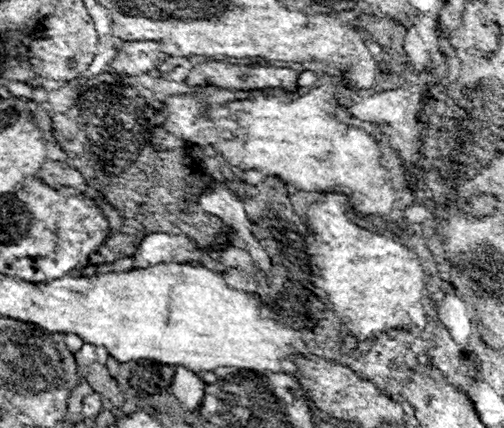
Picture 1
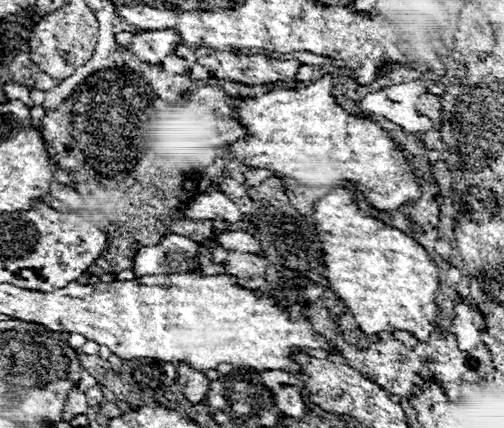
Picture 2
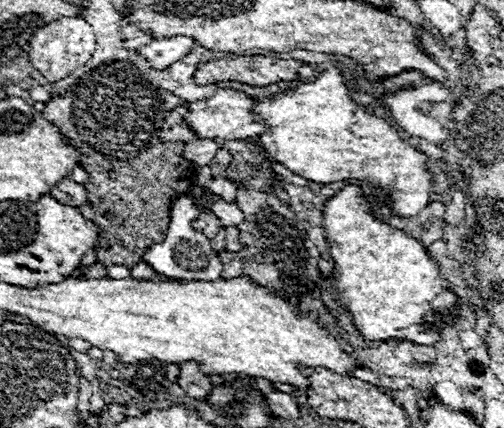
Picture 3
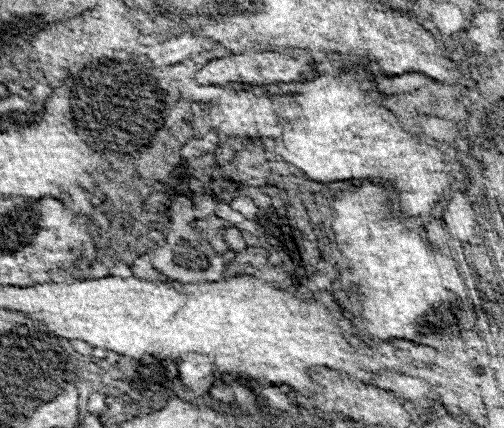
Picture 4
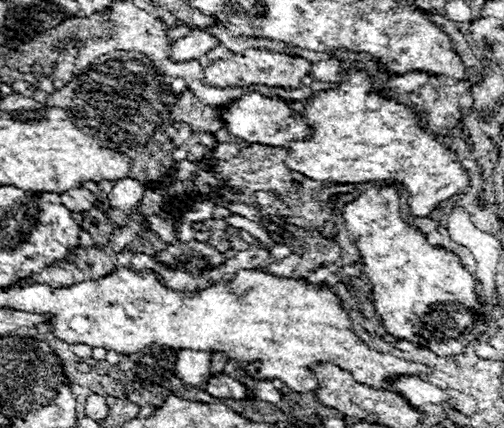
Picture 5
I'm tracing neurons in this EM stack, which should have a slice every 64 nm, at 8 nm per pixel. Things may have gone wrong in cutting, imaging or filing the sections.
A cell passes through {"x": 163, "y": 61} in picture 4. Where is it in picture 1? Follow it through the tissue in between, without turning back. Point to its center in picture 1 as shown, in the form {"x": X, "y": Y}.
{"x": 134, "y": 58}

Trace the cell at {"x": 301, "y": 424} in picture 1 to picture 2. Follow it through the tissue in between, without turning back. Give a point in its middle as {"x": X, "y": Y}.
{"x": 288, "y": 399}

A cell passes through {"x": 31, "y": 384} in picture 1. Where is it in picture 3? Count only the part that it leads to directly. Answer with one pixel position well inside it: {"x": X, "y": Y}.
{"x": 27, "y": 381}

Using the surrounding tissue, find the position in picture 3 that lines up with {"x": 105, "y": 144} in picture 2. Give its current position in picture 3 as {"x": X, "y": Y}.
{"x": 107, "y": 137}

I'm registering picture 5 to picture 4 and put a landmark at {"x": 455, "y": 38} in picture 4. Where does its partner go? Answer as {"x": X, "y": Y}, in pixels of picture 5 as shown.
{"x": 460, "y": 29}

